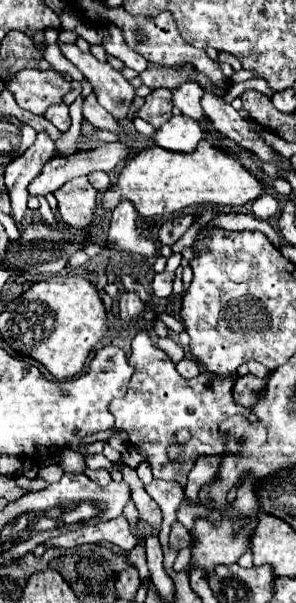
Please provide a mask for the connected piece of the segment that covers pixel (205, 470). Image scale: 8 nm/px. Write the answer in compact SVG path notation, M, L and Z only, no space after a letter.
M202 457L196 461L194 469L188 475L188 487L186 487L186 499L192 505L202 505L198 503L198 491L202 491L202 483L214 483L218 479L218 463L222 457Z

